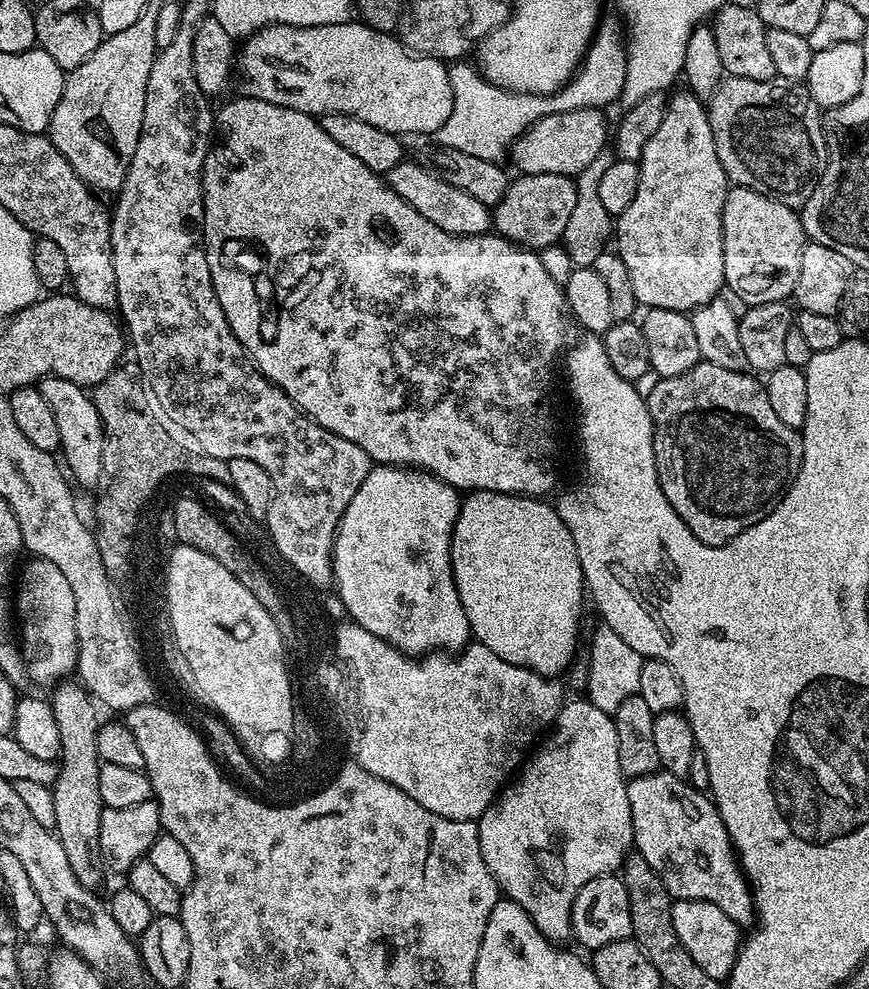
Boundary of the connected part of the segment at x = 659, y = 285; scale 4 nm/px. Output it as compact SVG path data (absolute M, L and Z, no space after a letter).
M691 90L683 91L673 91L667 97L662 126L654 130L642 150L638 161L638 194L634 194L634 202L626 206L622 215L615 217L614 248L620 253L622 262L626 262L626 270L630 270L637 305L691 314L717 299L721 288L725 287L722 210L730 181L722 170L722 162L718 162L705 101L698 99Z

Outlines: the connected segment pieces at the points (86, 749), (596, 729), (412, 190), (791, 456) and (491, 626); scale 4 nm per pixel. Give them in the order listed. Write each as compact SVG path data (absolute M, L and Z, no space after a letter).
M72 682L55 685L50 695L54 718L58 721L60 756L64 760L64 765L59 765L55 782L50 786L54 794L54 833L66 850L67 861L78 882L83 887L96 890L106 873L106 865L100 854L100 823L105 806L102 793L98 791L100 764L96 755L96 735L101 721L96 720L97 705L88 689L79 682L68 683Z
M587 698L572 699L556 716L548 741L523 761L518 775L483 812L476 826L482 858L501 893L522 906L540 933L553 942L572 936L572 907L578 890L594 878L615 873L633 847L628 780L618 766L616 721Z
M408 158L401 159L400 163L386 173L386 183L392 187L394 194L398 194L398 198L414 206L414 210L418 210L422 218L434 222L438 230L448 232L451 236L485 235L493 227L489 205L478 202L478 198L466 194L466 190L458 190L458 186L454 186L451 180L439 171L428 168L423 168L420 164L411 164Z
M701 362L690 370L686 370L686 374L665 376L655 382L657 384L649 392L646 392L646 399L648 413L652 419L652 445L654 446L654 458L662 486L662 494L666 494L666 502L670 502L670 506L674 506L678 518L682 518L682 522L686 522L686 526L690 526L690 530L699 540L710 546L722 546L733 540L738 534L742 534L742 530L754 526L754 522L762 522L762 518L766 518L766 514L773 512L782 502L782 498L790 490L802 462L804 441L801 433L797 429L784 425L774 415L774 409L771 408L770 402L766 398L763 383L751 371L735 372L734 370L726 370L726 366L714 366L707 362Z
M469 491L463 497L460 513L455 524L452 525L450 558L452 559L452 573L458 590L458 598L462 602L462 610L466 610L466 618L472 627L475 643L494 650L494 654L498 654L498 658L502 658L502 662L529 668L543 676L556 678L569 671L570 665L573 663L573 661L571 662L572 655L576 652L576 635L580 632L580 611L584 608L584 600L586 604L586 589L582 566L578 562L578 550L574 550L572 532L566 526L566 522L562 522L555 507L547 499L534 496L512 496L509 492Z

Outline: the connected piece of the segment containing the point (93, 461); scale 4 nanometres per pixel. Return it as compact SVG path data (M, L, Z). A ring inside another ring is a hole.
M45 376L38 385L42 398L50 402L50 410L54 410L54 419L58 421L59 451L64 452L63 463L68 463L67 471L74 477L75 483L96 484L101 483L104 476L104 427L100 421L98 410L94 406L91 395L80 385L70 382L66 378Z

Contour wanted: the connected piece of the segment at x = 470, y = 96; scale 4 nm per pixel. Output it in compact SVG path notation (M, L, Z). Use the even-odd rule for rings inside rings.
M601 23L597 27L592 43L584 53L584 62L575 76L564 87L551 96L535 96L529 92L510 92L491 84L482 75L479 67L468 62L456 62L448 68L452 87L452 109L450 118L434 134L435 143L441 148L462 150L462 154L474 154L474 158L486 158L497 162L505 159L506 153L516 139L531 128L543 116L579 108L607 109L607 104L615 105L620 99L626 82L628 50L626 36L621 25Z

